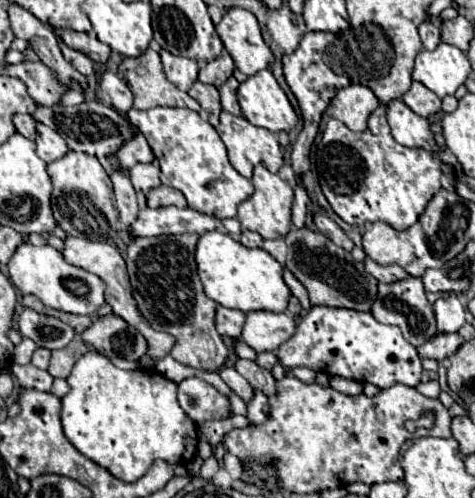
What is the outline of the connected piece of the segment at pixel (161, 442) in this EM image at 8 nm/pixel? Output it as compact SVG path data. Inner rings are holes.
M88 352L72 368L68 384L70 392L60 400L66 438L116 478L134 482L158 458L190 462L196 456L196 424L178 404L176 382L162 374L154 370L120 370L106 356Z

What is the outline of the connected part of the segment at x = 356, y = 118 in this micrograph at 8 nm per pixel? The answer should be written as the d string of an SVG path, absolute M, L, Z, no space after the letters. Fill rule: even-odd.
M350 84L350 86L338 90L338 94L332 98L326 112L328 112L328 116L344 122L350 130L364 132L370 112L376 110L378 106L380 106L380 102L372 94L372 90L368 90L366 86L360 86L360 84Z

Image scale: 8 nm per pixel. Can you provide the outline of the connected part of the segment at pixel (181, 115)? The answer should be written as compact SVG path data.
M132 108L128 120L146 136L154 156L158 158L162 184L180 190L190 208L218 218L234 218L238 204L252 196L252 182L234 170L220 134L208 120L202 120L198 112L188 108Z

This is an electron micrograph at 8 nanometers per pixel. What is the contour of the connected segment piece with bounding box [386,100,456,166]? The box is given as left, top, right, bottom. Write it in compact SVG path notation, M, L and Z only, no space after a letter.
M392 100L386 104L386 116L388 124L392 128L392 136L396 142L404 146L422 146L426 150L432 150L440 156L440 160L448 166L456 164L456 156L450 154L450 150L440 150L434 142L434 134L430 132L430 122L426 118L420 118L418 114L412 114L408 106L404 106L402 100Z

